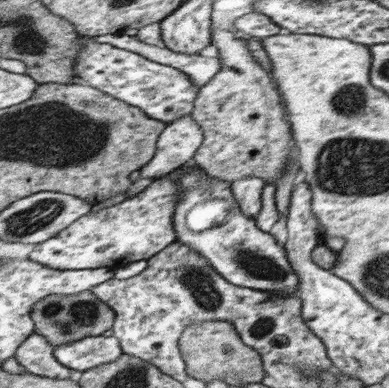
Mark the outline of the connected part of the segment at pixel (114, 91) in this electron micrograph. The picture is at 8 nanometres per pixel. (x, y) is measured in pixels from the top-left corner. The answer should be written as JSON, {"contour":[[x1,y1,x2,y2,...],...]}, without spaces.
{"contour":[[81,35,82,50,76,64,76,75,82,84,96,87,113,98,137,106,149,118,170,123,194,112,199,88,192,85,188,74,176,67,154,62,136,51,124,50,112,44,96,42,96,37]]}

